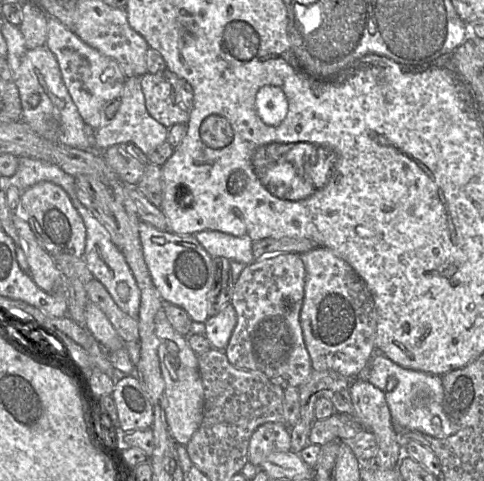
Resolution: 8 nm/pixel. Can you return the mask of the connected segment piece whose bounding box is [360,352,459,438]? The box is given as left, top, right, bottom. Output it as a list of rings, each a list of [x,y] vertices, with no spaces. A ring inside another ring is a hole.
[[[374,352],[360,374],[385,396],[395,428],[417,430],[435,438],[447,438],[459,430],[445,413],[443,375],[403,368],[379,352]]]

